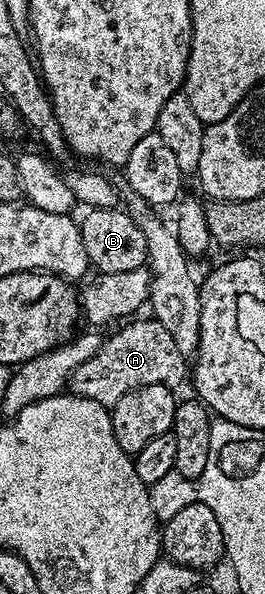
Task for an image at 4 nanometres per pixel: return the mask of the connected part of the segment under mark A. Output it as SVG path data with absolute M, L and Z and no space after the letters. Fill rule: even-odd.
M156 319L149 321L130 320L122 324L121 330L101 342L101 349L87 363L79 363L69 376L68 392L74 397L95 399L95 403L112 407L132 389L148 385L177 387L185 377L187 358L175 347L175 339ZM125 325L125 326L124 326Z

